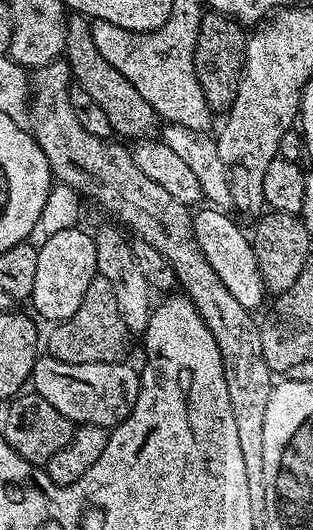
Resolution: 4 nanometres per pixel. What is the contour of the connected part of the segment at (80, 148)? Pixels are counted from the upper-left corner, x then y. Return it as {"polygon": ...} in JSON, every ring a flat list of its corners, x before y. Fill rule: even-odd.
{"polygon":[[67,60,52,61,35,70,30,79,30,131,42,147,50,163,53,178,73,188,83,198,90,198,116,213,139,240,157,249,175,269,175,277,185,296,195,305,206,327,218,345,222,358,226,391,237,424,238,443,246,468,250,503,253,512,258,505,265,507,266,477,263,474,263,420,274,375,266,363,262,350,260,326,257,318,242,307,242,303,222,284,218,273,207,263,193,235,191,208,178,202,154,179,149,179,133,159,131,150,114,139,90,135,75,117,70,104,69,87,73,84,72,69]]}

